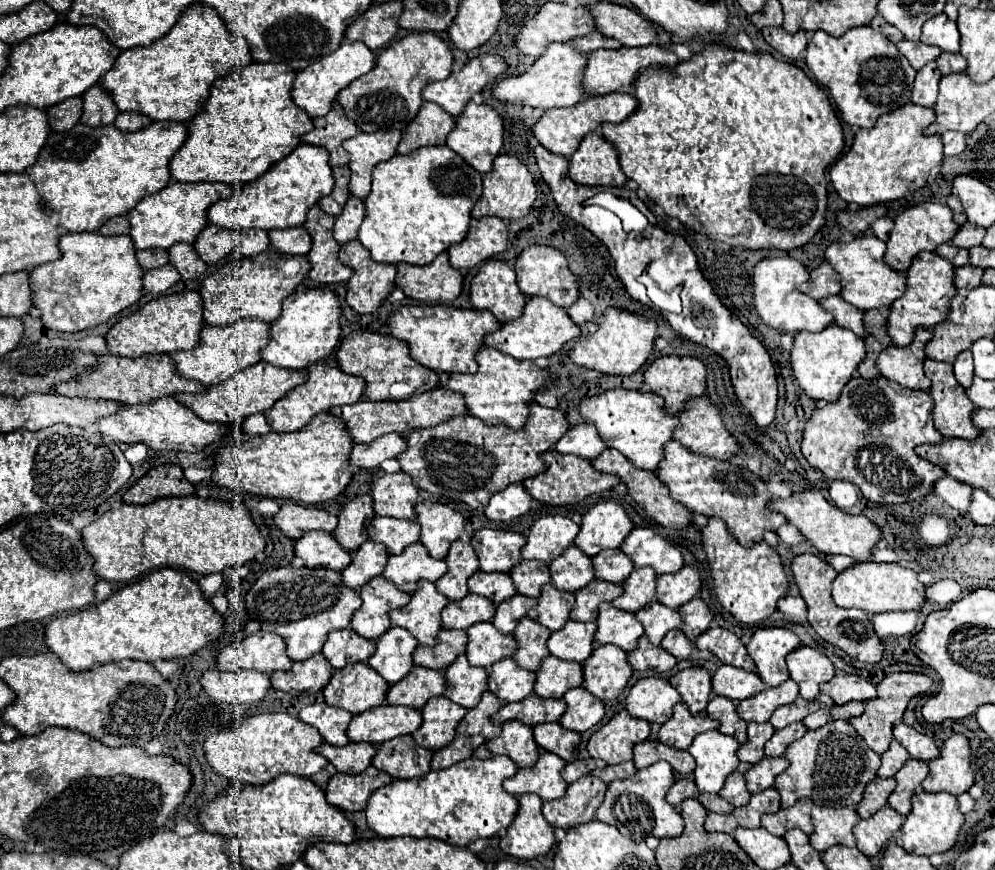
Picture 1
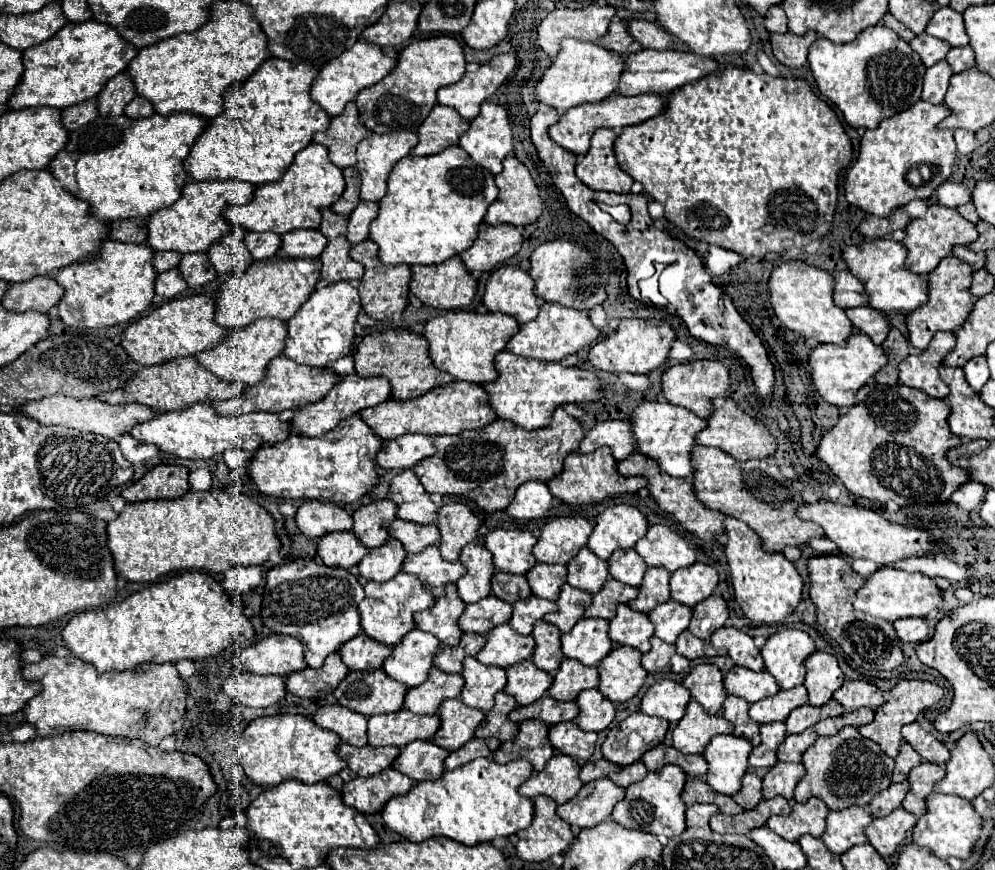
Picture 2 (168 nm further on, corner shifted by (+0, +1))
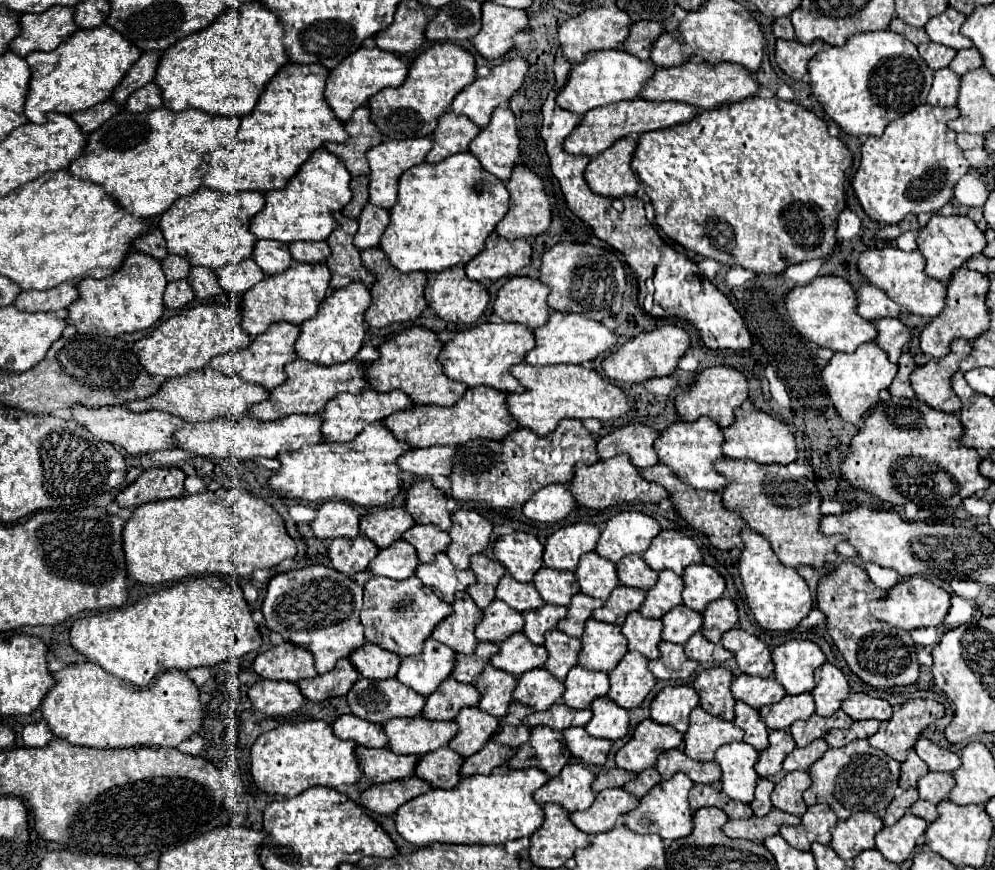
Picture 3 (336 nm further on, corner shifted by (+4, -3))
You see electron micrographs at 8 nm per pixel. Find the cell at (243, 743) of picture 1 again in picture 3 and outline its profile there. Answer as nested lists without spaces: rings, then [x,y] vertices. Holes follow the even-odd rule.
[[[324,720],[280,724],[260,734],[250,748],[250,772],[254,784],[262,792],[278,796],[298,796],[312,786],[350,786],[362,778],[362,770],[354,756],[354,744],[336,738],[330,724]]]

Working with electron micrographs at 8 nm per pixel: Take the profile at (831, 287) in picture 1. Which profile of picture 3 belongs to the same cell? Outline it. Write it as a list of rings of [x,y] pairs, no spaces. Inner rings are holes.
[[[862,284],[856,290],[856,312],[866,318],[866,320],[874,320],[874,318],[896,318],[900,314],[900,306],[894,304],[880,288],[872,286],[872,284]]]

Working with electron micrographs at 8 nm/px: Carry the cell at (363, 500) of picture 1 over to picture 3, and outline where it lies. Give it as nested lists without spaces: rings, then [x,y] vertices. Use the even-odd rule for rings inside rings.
[[[382,508],[360,518],[360,534],[368,536],[378,548],[386,548],[398,540],[412,524],[414,520],[404,508]]]

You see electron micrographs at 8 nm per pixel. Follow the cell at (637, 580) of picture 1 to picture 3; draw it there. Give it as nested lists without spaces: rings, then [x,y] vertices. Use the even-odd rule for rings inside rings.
[[[662,570],[658,574],[658,584],[646,590],[646,600],[638,612],[646,618],[662,618],[666,610],[682,602],[680,594],[682,594],[682,578],[670,570]]]

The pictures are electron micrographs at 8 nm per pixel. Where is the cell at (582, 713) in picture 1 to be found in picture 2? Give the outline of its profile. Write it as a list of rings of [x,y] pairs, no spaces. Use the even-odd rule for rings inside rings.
[[[586,690],[580,692],[578,696],[578,706],[580,714],[576,718],[576,724],[580,724],[582,730],[592,730],[592,732],[602,732],[608,728],[616,716],[616,706],[612,700],[608,700],[600,690]]]

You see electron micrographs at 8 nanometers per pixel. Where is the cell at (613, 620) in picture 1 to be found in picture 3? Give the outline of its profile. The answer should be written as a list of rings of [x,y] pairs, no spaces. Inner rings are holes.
[[[630,612],[630,616],[626,616],[626,622],[622,624],[622,634],[628,640],[628,650],[636,650],[650,660],[660,656],[658,652],[660,632],[662,632],[660,620],[642,618],[638,612]]]

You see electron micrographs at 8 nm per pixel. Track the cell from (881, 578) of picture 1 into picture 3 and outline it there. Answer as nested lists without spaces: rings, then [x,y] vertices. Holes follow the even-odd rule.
[[[912,576],[912,578],[900,580],[896,586],[892,586],[886,592],[884,598],[870,602],[868,608],[876,620],[888,622],[890,626],[902,628],[902,630],[914,630],[914,628],[924,628],[924,626],[940,626],[944,614],[950,608],[950,594],[926,578]]]

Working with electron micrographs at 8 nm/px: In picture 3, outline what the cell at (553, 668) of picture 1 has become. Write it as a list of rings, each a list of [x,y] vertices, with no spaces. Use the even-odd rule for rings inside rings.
[[[580,666],[570,668],[564,680],[564,696],[562,702],[570,708],[588,708],[590,702],[598,696],[606,696],[610,682],[606,672],[590,672]]]

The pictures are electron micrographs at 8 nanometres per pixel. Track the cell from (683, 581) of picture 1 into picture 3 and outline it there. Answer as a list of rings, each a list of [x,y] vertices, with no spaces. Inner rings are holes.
[[[694,564],[686,568],[682,580],[684,580],[682,604],[696,612],[702,612],[708,602],[718,600],[726,588],[724,578],[706,564]]]

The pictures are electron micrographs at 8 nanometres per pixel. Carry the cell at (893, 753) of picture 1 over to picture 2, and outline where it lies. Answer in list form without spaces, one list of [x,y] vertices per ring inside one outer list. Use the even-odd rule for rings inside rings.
[[[902,744],[900,748],[900,754],[896,760],[896,768],[894,768],[894,776],[892,776],[892,782],[904,782],[910,774],[912,768],[916,768],[918,764],[922,764],[922,756],[910,746],[910,744]]]

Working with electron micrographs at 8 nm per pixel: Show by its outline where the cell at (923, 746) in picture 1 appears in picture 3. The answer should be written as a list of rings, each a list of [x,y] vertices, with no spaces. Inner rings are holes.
[[[920,736],[920,738],[916,740],[914,750],[916,750],[918,756],[928,764],[928,768],[934,770],[934,772],[954,772],[954,770],[962,764],[960,758],[958,758],[954,752],[944,750],[944,748],[932,744],[932,742],[930,742],[928,738],[924,738],[924,736]]]

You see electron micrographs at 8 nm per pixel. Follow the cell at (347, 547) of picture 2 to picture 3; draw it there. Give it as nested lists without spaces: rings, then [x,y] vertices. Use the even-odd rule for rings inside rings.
[[[334,538],[328,546],[328,558],[332,568],[352,578],[356,572],[366,570],[368,562],[378,554],[378,548],[366,538]]]

